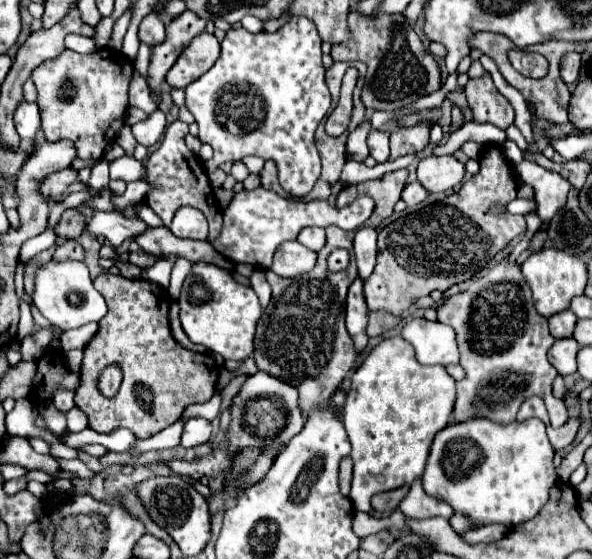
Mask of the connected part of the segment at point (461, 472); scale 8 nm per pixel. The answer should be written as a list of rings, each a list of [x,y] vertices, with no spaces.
[[[476,419],[464,425],[448,425],[434,437],[422,483],[428,495],[446,501],[454,511],[468,513],[474,527],[502,523],[510,529],[520,521],[532,519],[548,501],[548,489],[556,485],[556,469],[552,459],[554,449],[546,437],[546,425],[540,419],[528,419],[524,423],[514,421],[510,425],[496,425],[492,421]]]

